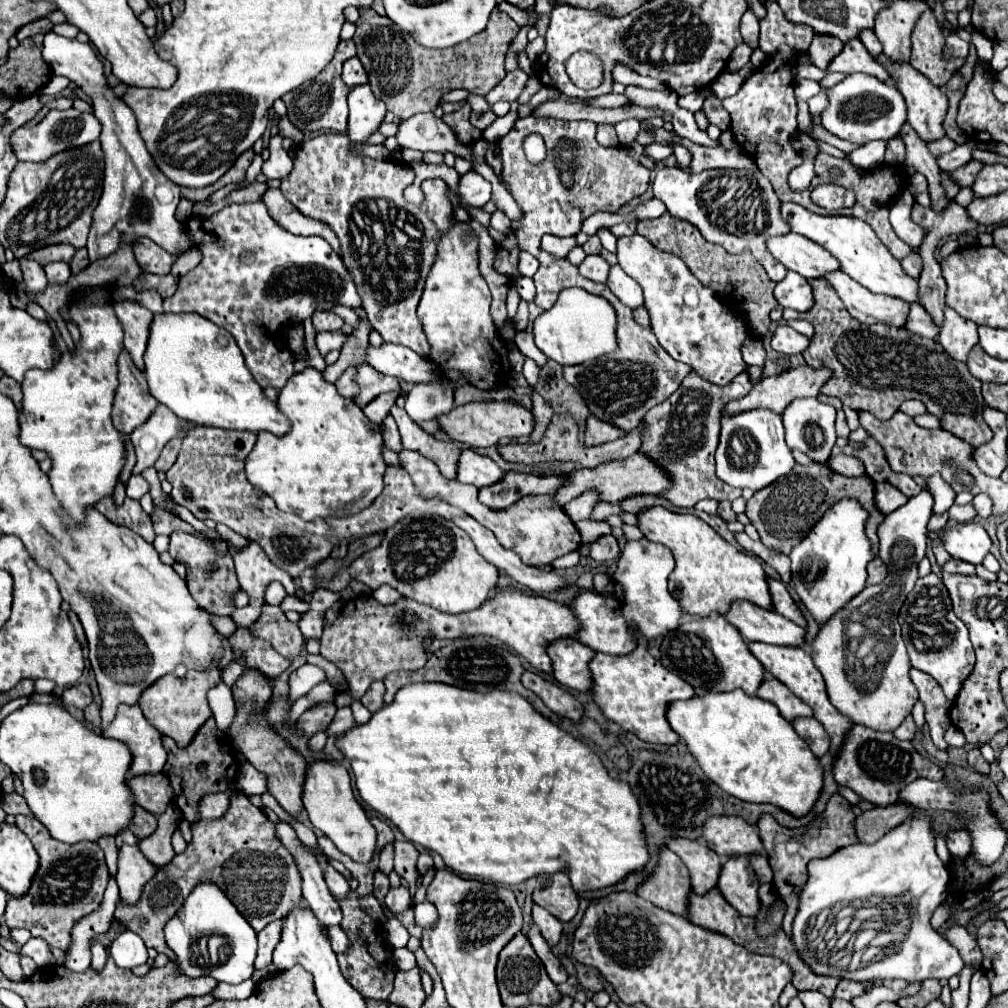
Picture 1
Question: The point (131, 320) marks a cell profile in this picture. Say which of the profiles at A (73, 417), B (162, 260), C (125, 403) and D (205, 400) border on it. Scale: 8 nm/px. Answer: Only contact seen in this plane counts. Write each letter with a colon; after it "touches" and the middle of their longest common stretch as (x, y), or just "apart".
A: touches (119, 323)
B: apart
C: touches (132, 359)
D: touches (147, 342)

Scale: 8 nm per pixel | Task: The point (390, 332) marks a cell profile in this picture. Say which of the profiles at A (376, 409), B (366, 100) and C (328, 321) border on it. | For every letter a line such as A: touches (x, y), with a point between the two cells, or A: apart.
A: apart
B: touches (348, 137)
C: apart

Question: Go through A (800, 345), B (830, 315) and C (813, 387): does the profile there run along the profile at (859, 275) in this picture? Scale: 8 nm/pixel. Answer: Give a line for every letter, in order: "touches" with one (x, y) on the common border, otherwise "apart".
A: apart
B: apart
C: apart

